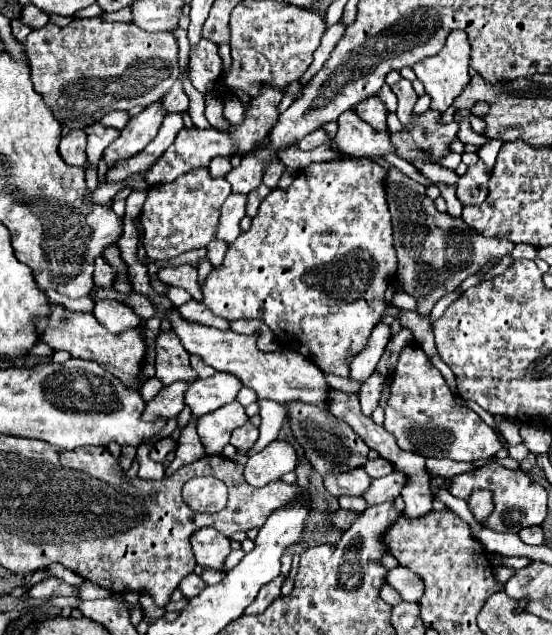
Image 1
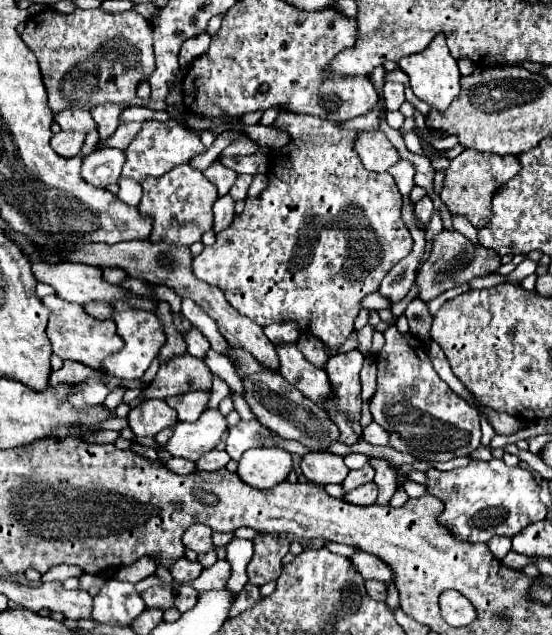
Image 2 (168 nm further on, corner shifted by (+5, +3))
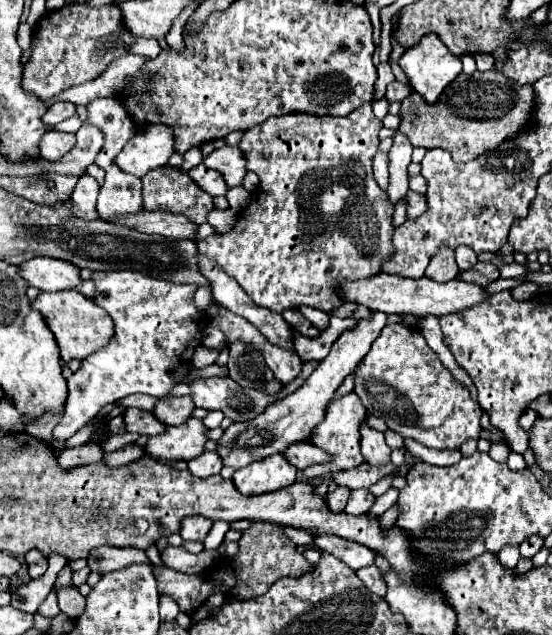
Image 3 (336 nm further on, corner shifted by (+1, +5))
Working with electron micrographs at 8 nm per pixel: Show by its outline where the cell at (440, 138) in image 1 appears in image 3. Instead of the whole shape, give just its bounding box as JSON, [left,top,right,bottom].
[387,82,409,102]

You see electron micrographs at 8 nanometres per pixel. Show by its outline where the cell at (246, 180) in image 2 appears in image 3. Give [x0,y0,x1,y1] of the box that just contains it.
[203,146,245,188]

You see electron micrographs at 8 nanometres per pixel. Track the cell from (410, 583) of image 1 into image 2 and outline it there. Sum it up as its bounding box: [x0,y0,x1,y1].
[349,550,393,584]

